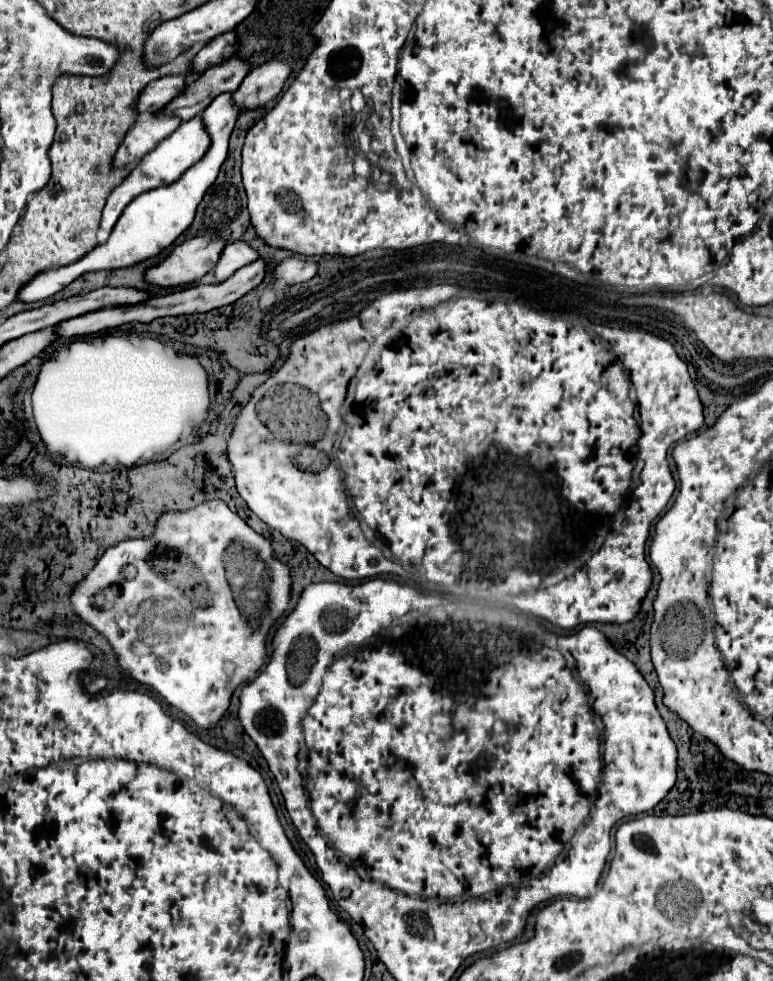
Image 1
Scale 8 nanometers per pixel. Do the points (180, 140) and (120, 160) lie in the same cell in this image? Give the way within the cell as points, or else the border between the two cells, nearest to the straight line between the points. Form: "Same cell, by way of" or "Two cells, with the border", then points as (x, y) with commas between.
Two cells, with the border (131, 168), (146, 156), (148, 152), (154, 150), (162, 140), (173, 134), (181, 122)

